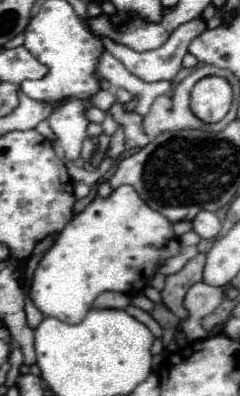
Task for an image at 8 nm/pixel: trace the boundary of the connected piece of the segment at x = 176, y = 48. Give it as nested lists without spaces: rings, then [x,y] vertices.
[[[198,16],[198,18],[194,18],[194,20],[186,22],[186,24],[182,24],[180,28],[176,28],[176,30],[170,34],[168,42],[162,44],[162,46],[156,48],[156,50],[134,52],[134,50],[126,48],[126,46],[120,46],[120,44],[116,44],[116,42],[112,42],[112,40],[108,40],[108,38],[102,38],[102,44],[104,44],[104,48],[106,48],[112,56],[116,56],[134,76],[138,76],[138,78],[144,80],[144,82],[158,82],[158,80],[172,80],[172,78],[176,76],[176,72],[182,68],[182,58],[186,56],[188,44],[190,44],[196,36],[200,36],[204,30],[206,30],[206,20],[204,20],[202,16]]]

